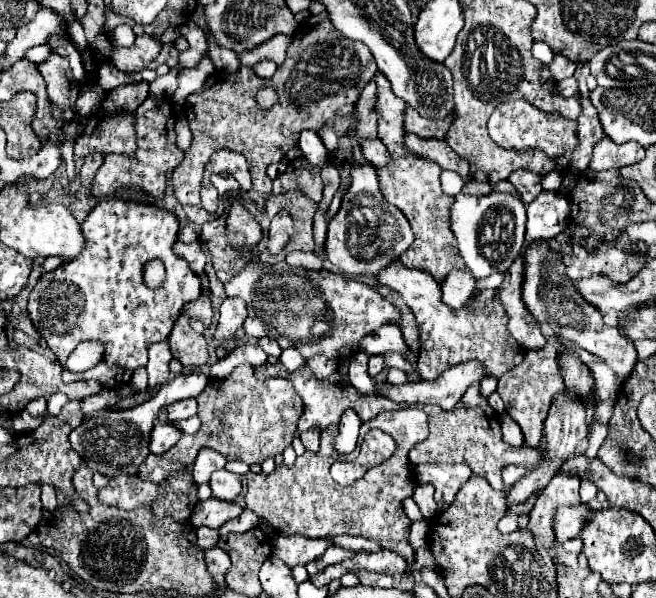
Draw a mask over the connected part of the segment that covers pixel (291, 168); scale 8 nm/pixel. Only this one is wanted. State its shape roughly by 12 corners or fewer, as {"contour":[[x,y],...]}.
{"contour":[[305,158],[289,162],[273,180],[273,194],[307,190],[319,202],[321,170]]}

